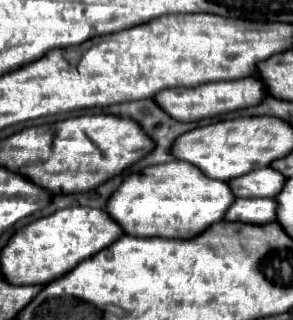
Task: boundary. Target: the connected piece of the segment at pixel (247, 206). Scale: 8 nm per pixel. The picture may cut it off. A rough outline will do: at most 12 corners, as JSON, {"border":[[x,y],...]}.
{"border":[[237,199],[227,221],[277,219],[275,199]]}

